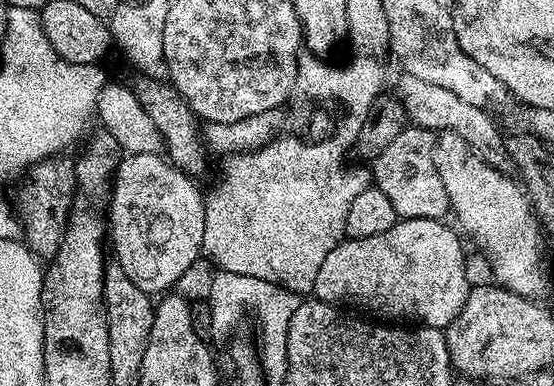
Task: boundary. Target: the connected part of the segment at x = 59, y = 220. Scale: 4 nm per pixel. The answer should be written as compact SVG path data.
M59 155L42 161L39 165L31 165L20 181L22 186L18 189L16 216L24 226L24 244L38 259L49 259L58 250L62 233L66 229L66 218L70 216L76 201L74 161L68 158L69 156Z

